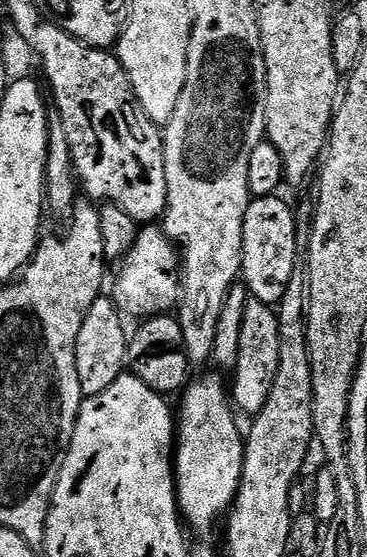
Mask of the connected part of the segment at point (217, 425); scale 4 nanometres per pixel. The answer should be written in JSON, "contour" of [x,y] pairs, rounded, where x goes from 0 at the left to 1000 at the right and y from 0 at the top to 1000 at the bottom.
{"contour":[[[580,670],[534,684],[537,679],[490,715],[493,741],[488,734],[488,761],[477,770],[482,903],[512,941],[518,935],[537,950],[569,950],[621,923],[646,894],[668,829],[668,792],[662,770],[646,765],[649,743],[629,725],[619,691]]]}

